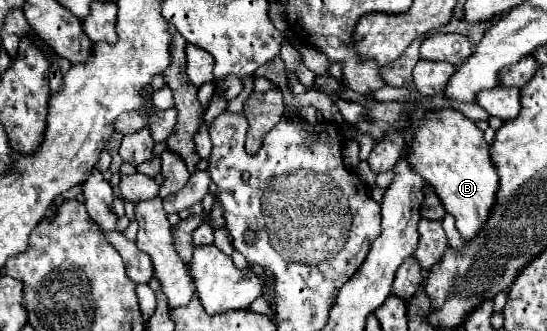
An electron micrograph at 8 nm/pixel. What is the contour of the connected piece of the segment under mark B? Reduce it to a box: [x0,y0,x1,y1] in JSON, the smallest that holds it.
[407,108,499,244]

